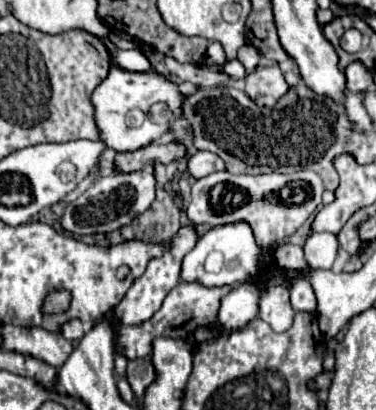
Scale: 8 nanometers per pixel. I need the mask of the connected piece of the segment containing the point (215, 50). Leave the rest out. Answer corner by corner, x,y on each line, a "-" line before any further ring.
213,41
209,47
207,47
207,51
205,51
205,65
215,65
210,66
211,69
221,69
223,65
225,65
225,61
227,61
227,53
225,59
225,51
223,51
223,47
217,43
217,41

